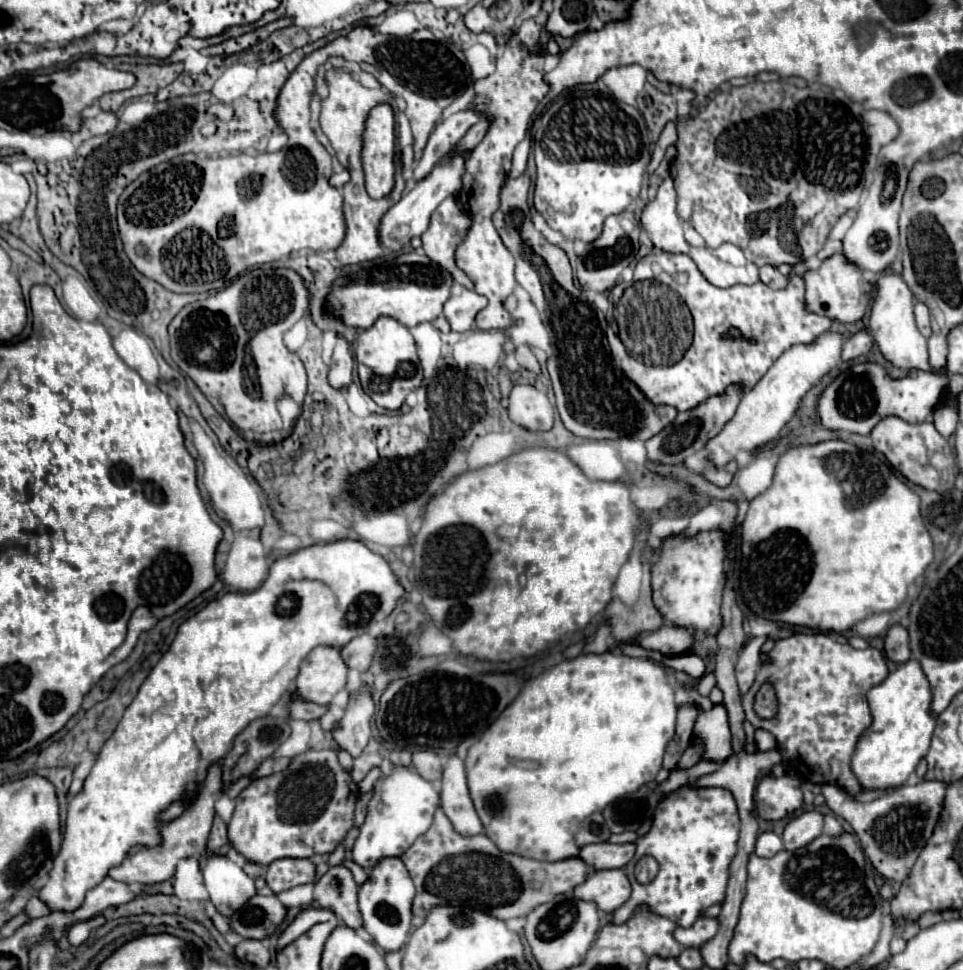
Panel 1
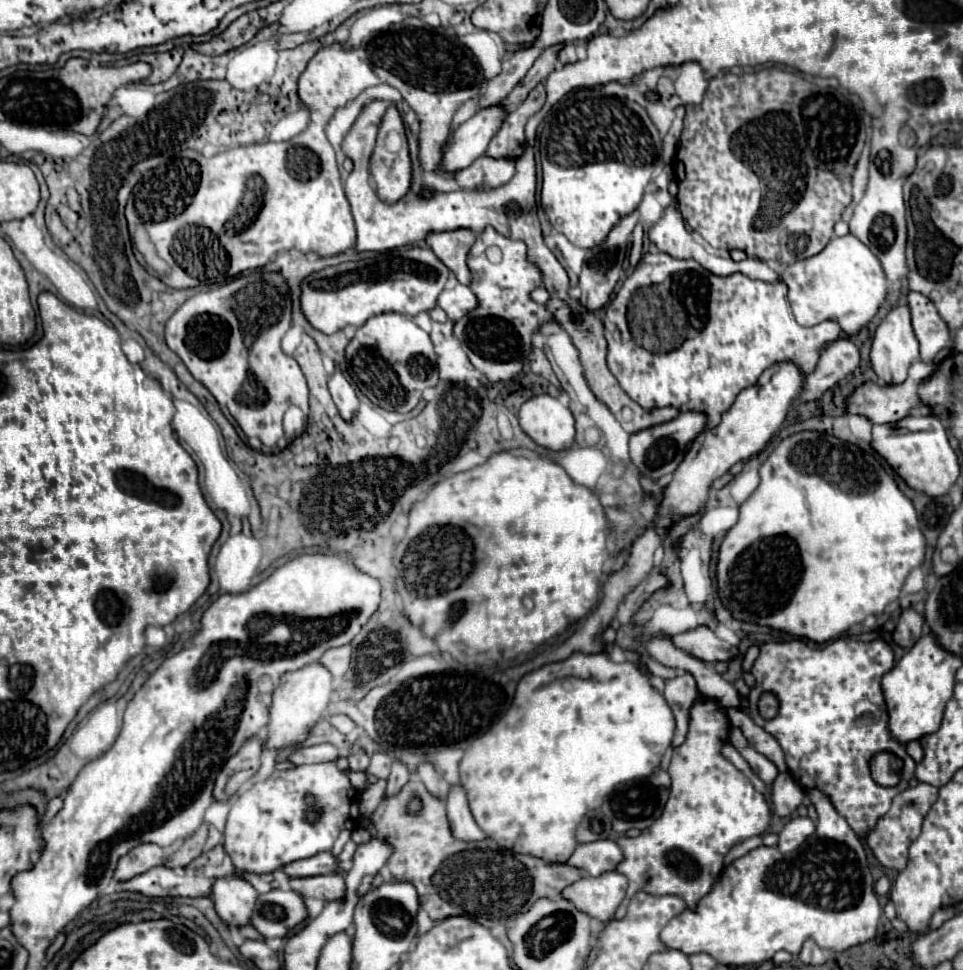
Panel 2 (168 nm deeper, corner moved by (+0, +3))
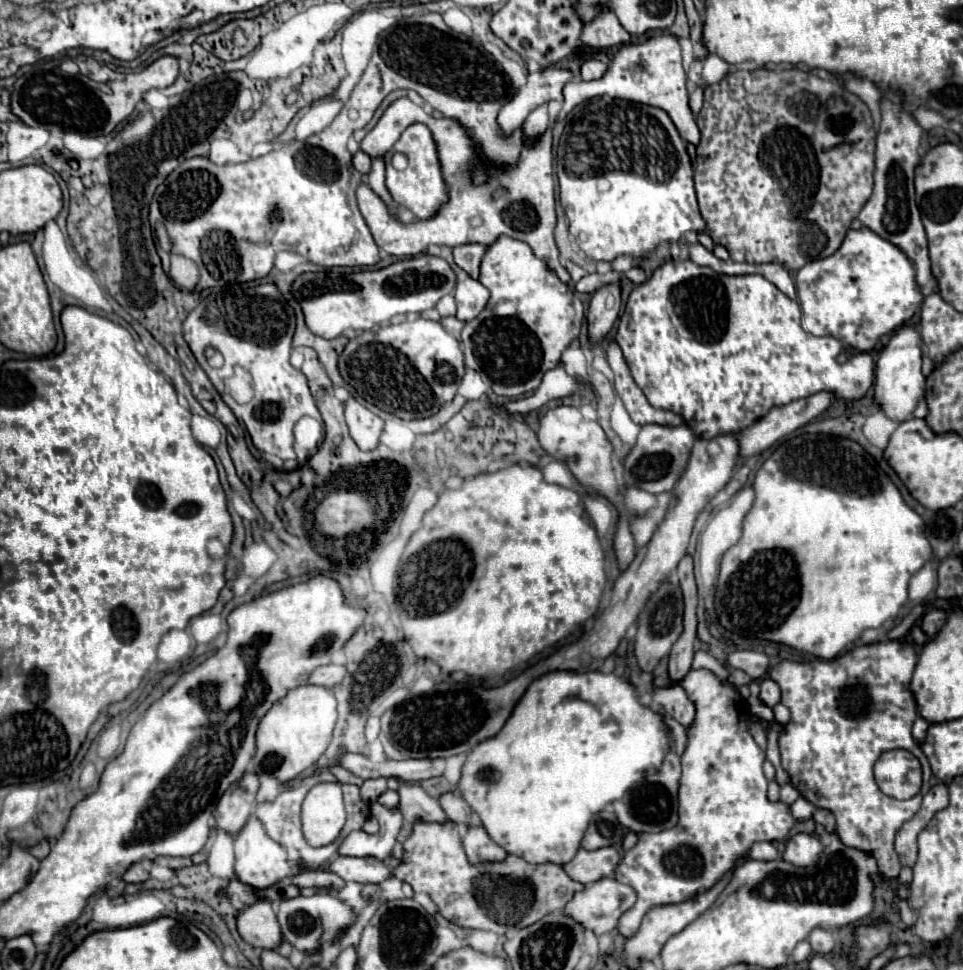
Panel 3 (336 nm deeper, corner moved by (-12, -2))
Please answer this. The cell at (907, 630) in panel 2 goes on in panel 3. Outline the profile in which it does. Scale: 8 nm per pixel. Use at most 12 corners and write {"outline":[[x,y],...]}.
{"outline":[[929,610],[923,630],[933,638],[945,624],[945,610]]}

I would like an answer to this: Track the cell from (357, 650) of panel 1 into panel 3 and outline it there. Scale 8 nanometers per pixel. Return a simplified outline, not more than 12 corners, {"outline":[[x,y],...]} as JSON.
{"outline":[[319,666],[307,684],[333,688],[345,676],[345,666]]}

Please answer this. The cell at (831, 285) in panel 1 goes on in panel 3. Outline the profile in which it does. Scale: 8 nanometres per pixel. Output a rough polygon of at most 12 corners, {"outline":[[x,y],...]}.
{"outline":[[865,226],[805,264],[805,332],[871,352],[923,304],[913,262]]}

